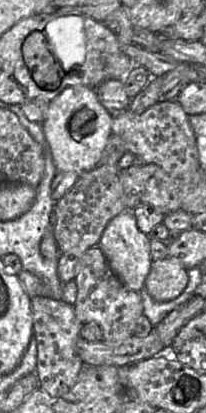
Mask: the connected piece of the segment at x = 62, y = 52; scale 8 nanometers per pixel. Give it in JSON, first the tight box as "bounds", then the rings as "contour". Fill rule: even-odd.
{"bounds":[43,16,86,72],"contour":[[[61,16],[47,23],[43,31],[65,72],[85,61],[86,36],[83,16]]]}

